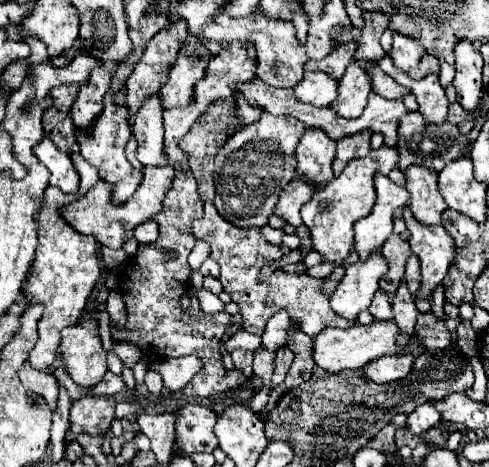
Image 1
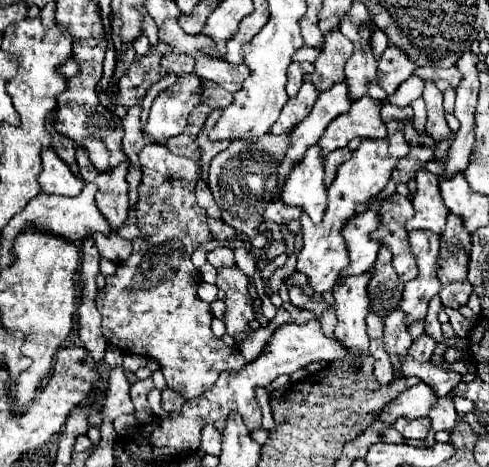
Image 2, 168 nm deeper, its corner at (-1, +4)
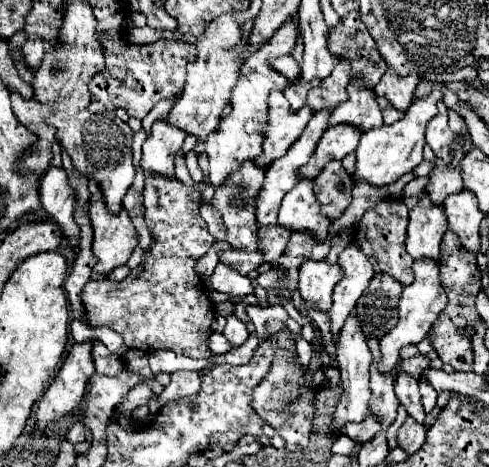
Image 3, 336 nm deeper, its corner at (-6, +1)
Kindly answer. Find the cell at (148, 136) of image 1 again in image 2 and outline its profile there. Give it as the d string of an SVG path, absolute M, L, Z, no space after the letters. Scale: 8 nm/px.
M147 144L139 154L139 162L143 170L137 202L137 224L141 228L141 236L133 240L131 256L119 264L113 276L105 278L105 288L97 292L95 302L103 316L103 334L109 344L127 354L157 360L167 386L179 390L185 398L195 398L213 386L223 370L241 370L245 366L245 358L239 348L229 348L215 338L211 332L211 308L197 296L199 270L191 264L191 254L211 240L207 214L195 202L195 184L199 178L197 162L193 158L171 154L163 144Z

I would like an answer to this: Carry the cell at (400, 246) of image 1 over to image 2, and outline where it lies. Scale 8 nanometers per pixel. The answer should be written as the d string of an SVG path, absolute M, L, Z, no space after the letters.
M387 246L379 250L379 256L373 264L371 280L367 284L369 294L369 312L387 318L401 302L403 282L397 278L391 266L391 252Z

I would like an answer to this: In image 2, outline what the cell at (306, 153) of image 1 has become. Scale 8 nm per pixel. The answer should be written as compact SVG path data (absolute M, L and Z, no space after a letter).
M311 146L305 158L291 170L281 200L301 208L313 222L321 222L327 206L327 188L323 184L323 158L319 146Z

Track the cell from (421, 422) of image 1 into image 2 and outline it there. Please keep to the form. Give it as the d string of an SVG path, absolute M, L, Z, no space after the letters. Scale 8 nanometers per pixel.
M399 418L393 426L403 438L425 440L427 432L431 428L431 422L429 422L429 418L413 418L413 420L411 418Z

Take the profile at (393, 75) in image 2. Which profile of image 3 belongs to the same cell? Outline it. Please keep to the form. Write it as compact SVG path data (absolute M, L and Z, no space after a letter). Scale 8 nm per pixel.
M388 67L388 71L382 75L382 79L374 87L374 91L376 91L376 95L386 97L396 109L406 111L412 103L412 93L416 89L416 83L418 83L416 73L400 77L392 67Z

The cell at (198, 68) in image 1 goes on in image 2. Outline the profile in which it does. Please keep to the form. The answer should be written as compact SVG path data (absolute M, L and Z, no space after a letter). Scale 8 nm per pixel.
M185 74L177 78L173 86L169 86L167 92L161 92L149 112L149 120L145 124L145 134L149 142L165 144L169 138L181 134L187 126L189 112L197 106L199 94L197 94L199 78L195 74Z

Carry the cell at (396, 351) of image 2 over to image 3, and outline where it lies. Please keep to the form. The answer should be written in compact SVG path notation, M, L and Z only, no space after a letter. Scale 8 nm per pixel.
M398 373L396 375L396 385L394 385L394 391L396 391L396 397L398 401L406 407L408 415L414 417L418 423L424 423L424 409L422 409L422 403L420 403L420 391L418 391L418 381L408 375L408 373Z

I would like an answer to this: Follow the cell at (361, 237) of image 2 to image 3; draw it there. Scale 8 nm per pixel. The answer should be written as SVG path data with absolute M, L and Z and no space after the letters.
M356 239L348 243L348 247L340 253L338 263L344 269L344 279L334 287L334 303L330 309L334 339L338 337L340 327L344 325L346 317L354 311L356 301L360 299L370 279L374 277L374 269L366 259L366 255L362 253L362 249L358 247Z

